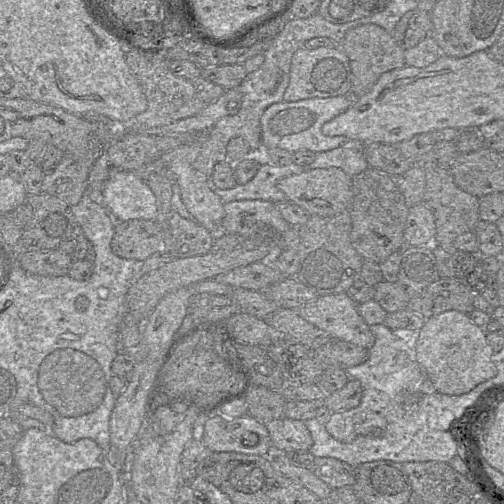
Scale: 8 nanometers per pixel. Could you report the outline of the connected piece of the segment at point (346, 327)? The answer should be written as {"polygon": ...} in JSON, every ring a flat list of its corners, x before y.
{"polygon":[[346,293,320,295,297,311,303,319,327,332,332,339,341,339,366,349,374,344,370,326]]}

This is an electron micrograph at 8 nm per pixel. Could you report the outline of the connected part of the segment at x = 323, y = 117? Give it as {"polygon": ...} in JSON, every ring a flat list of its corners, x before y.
{"polygon":[[352,95,336,96,329,98,311,98,297,102,279,102,270,105,261,116,261,139,263,149,279,148,292,153,300,150,309,150,314,153,333,150,340,146,348,145,351,141,344,136,326,136,322,133,323,125,346,111,353,103]]}

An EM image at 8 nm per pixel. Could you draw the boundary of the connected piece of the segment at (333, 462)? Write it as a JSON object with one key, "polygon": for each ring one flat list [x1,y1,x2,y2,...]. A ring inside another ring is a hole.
{"polygon":[[315,457,312,464,314,474,331,488,353,486,356,468,333,457]]}

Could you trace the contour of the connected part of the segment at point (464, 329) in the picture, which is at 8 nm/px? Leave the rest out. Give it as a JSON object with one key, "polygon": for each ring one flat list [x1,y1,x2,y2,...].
{"polygon":[[449,310,427,318,419,330,416,342,417,362,432,384,432,390,445,395,462,395,470,392,479,384,493,378,497,368,492,362,494,352,486,342,486,332,472,323,467,314]]}

